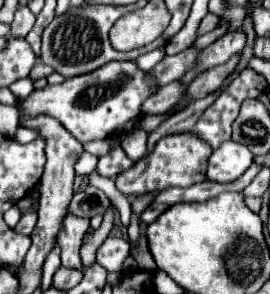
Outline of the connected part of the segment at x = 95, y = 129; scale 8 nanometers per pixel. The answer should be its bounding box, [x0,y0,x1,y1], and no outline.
[17,61,157,143]

